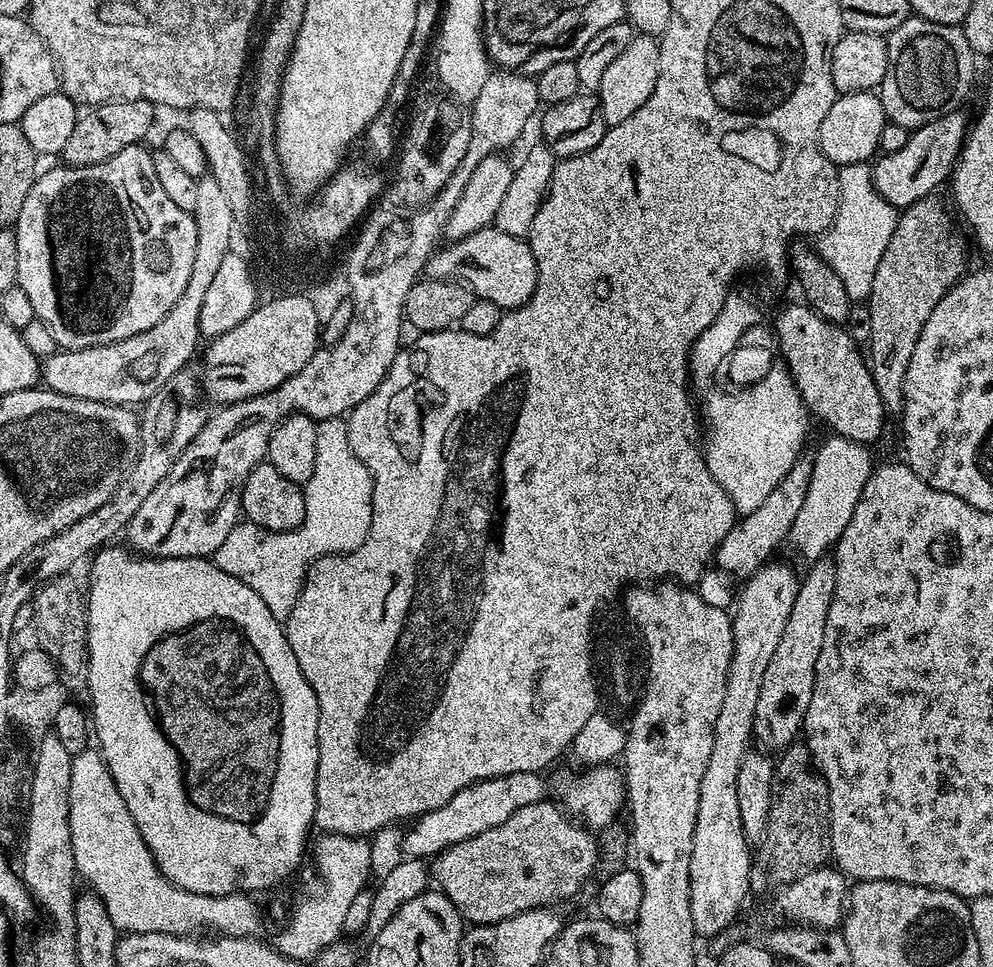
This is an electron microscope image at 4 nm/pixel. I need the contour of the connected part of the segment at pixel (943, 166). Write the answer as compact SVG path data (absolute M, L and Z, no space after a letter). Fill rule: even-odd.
M949 110L915 129L909 135L906 146L902 146L902 150L885 152L871 165L873 184L878 194L890 206L899 210L909 208L919 200L929 199L935 193L932 191L943 180L945 183L951 177L952 167L956 165L956 159L964 148L969 131L970 120L967 120L960 110Z

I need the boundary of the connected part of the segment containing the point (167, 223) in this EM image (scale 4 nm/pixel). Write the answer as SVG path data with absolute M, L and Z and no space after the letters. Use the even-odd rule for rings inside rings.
M131 144L126 150L118 150L114 158L106 158L106 162L98 162L94 166L59 166L49 172L41 171L36 181L30 186L30 194L26 194L26 202L22 202L22 210L18 214L14 231L18 242L18 278L16 283L22 290L26 290L37 320L46 322L50 326L50 334L54 334L57 349L89 348L102 346L110 342L118 342L126 338L134 338L134 334L142 334L142 330L150 330L150 326L158 326L166 314L182 298L182 290L186 290L186 282L190 282L190 270L194 270L194 252L198 250L198 230L196 220L191 212L180 209L162 191L158 183L152 161L152 152L144 149L140 144Z

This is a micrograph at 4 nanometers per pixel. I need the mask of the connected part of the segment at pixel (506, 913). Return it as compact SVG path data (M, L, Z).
M542 799L534 805L522 806L506 822L485 830L435 855L430 876L435 887L454 902L461 917L469 925L502 922L514 914L535 908L552 908L568 900L588 879L598 864L598 840L587 827L581 826L559 803L548 804Z

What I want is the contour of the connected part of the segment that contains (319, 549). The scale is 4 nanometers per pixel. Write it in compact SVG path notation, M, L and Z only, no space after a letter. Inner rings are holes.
M343 419L322 420L316 425L318 434L318 454L314 462L314 474L303 485L306 514L302 526L289 532L275 532L260 528L256 524L237 522L234 530L226 534L222 546L212 553L210 559L218 566L218 570L226 570L226 574L234 574L238 582L246 582L262 602L266 602L270 614L281 622L287 621L294 610L294 602L298 602L300 592L304 589L304 579L309 566L323 556L338 556L358 550L362 542L366 542L370 522L372 521L372 475L370 470L350 450L348 425Z

